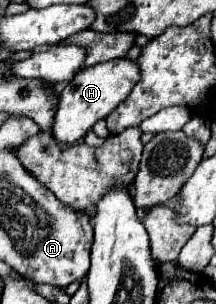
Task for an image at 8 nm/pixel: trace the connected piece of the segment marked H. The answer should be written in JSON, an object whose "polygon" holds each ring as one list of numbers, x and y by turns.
{"polygon":[[113,58,79,70,79,74,75,74,75,78,61,90,53,122,53,136,65,144,79,142,99,118,107,118,129,96,133,86,139,82,139,76,139,64,129,58]]}

